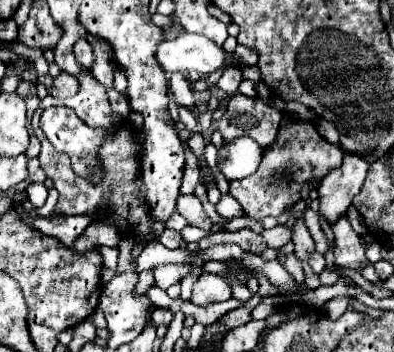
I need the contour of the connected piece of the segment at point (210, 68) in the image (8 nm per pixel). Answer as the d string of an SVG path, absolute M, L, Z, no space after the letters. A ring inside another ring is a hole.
M181 33L175 41L163 41L157 47L157 61L165 73L189 73L197 71L201 75L211 75L227 67L245 67L235 59L233 53L227 53L221 45L205 39L205 35Z

